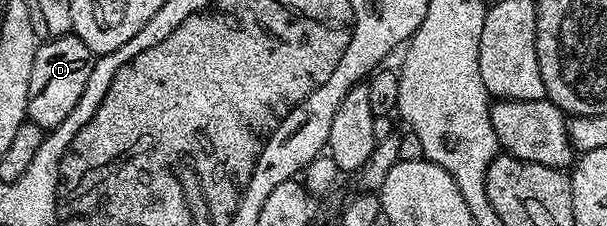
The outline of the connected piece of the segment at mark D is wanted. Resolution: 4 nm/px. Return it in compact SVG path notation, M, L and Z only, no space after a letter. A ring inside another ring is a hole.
M75 33L41 42L36 48L34 69L30 69L27 118L45 129L62 125L90 81L93 62L92 50Z

